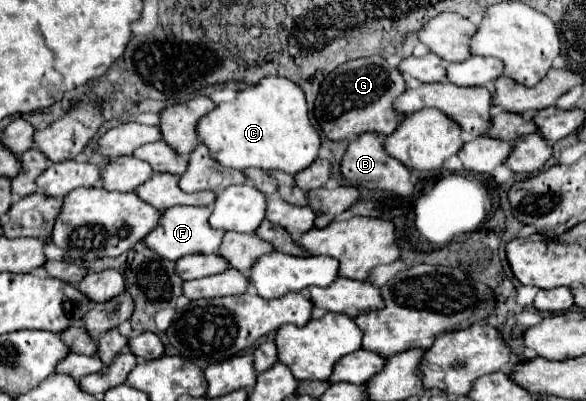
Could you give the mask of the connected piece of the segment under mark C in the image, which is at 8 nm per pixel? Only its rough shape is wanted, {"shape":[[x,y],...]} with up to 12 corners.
{"shape":[[268,76],[198,138],[226,168],[292,176],[322,146],[304,90]]}

